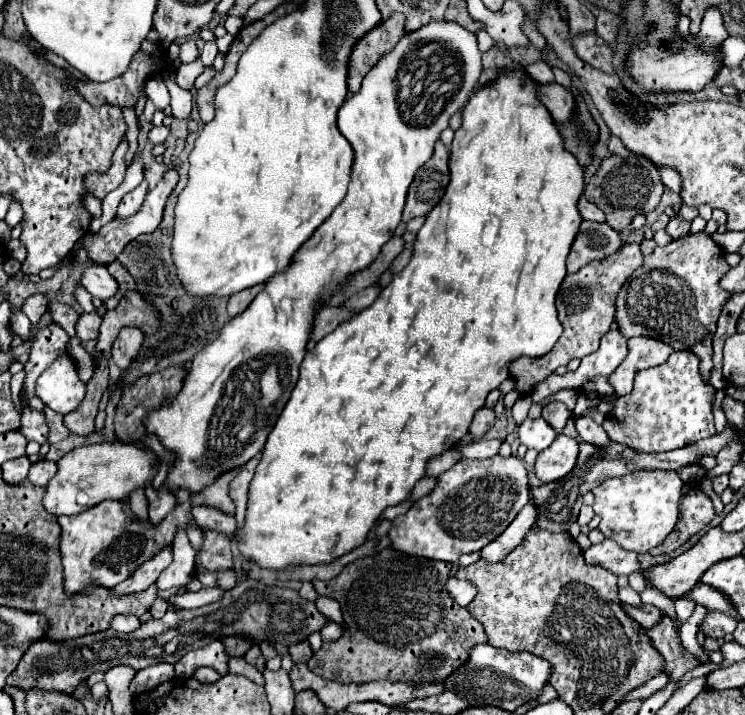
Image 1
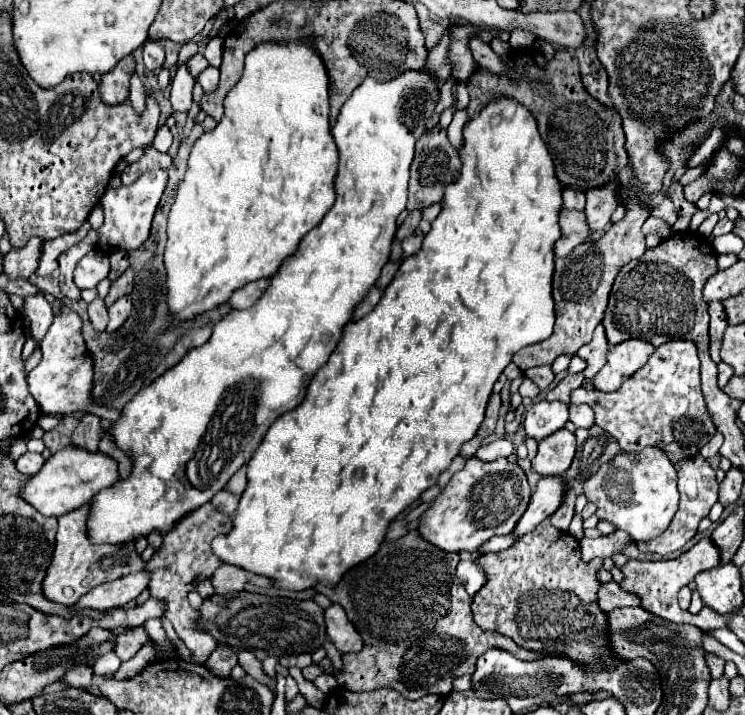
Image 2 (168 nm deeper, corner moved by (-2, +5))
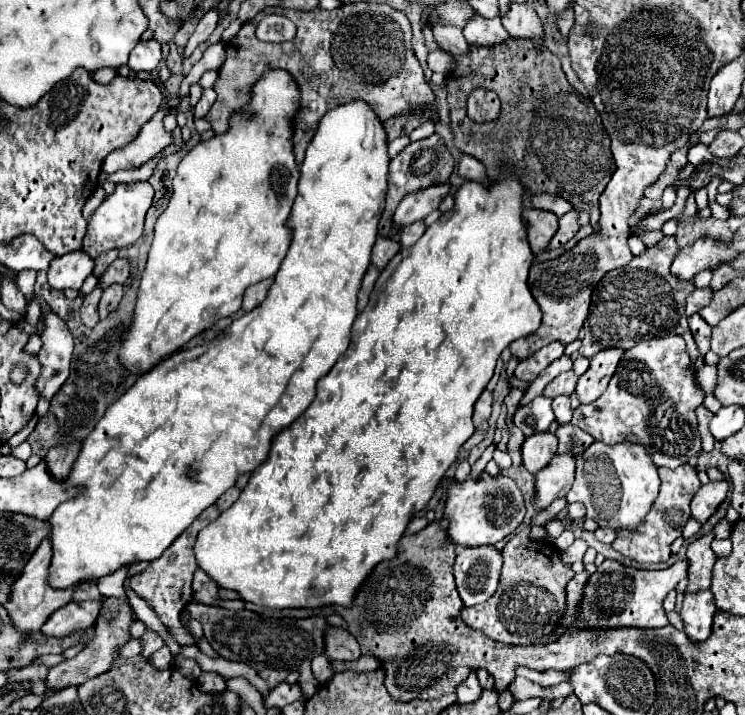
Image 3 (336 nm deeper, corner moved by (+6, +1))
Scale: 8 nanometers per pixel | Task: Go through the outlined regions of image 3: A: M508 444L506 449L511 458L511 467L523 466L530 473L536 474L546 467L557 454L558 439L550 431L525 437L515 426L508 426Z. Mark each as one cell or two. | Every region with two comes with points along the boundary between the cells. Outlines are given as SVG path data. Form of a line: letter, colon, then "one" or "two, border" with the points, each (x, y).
A: two, border (525, 437), (521, 442), (522, 446), (520, 448), (521, 463), (523, 465)

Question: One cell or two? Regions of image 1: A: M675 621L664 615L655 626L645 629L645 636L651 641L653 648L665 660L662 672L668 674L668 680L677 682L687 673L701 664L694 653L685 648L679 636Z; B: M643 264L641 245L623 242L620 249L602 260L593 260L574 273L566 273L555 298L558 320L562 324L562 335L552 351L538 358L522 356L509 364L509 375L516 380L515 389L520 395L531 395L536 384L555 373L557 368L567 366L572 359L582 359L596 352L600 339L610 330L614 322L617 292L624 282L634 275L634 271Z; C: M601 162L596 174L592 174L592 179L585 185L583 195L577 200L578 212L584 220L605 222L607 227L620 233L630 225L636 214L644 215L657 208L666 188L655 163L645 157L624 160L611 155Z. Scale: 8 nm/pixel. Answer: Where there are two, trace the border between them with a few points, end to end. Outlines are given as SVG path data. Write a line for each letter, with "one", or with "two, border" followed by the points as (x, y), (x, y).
A: one
B: one
C: two, border (582, 195), (604, 214), (605, 221)

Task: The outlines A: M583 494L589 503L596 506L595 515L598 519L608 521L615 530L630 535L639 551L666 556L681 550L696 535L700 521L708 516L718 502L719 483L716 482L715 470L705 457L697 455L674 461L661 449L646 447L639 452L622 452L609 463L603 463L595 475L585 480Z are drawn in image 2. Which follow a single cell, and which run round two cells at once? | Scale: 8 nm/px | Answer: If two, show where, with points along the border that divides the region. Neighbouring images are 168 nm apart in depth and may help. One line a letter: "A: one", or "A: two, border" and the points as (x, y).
A: two, border (674, 461), (673, 466), (678, 477), (677, 510), (669, 525), (655, 538), (635, 542)

